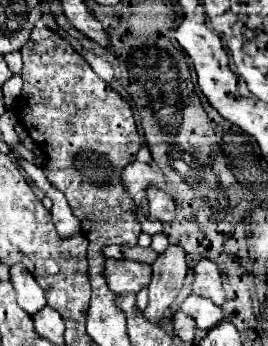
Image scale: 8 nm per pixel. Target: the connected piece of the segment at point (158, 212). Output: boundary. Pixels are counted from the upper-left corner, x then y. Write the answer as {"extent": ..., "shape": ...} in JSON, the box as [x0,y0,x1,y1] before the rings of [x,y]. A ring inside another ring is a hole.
{"extent":[146,186,176,222],"shape":[[[154,186],[146,192],[148,196],[148,216],[152,220],[160,220],[160,222],[172,222],[174,214],[176,214],[176,204],[172,202],[172,198],[168,198],[168,194],[164,194],[164,190],[156,190]]]}

